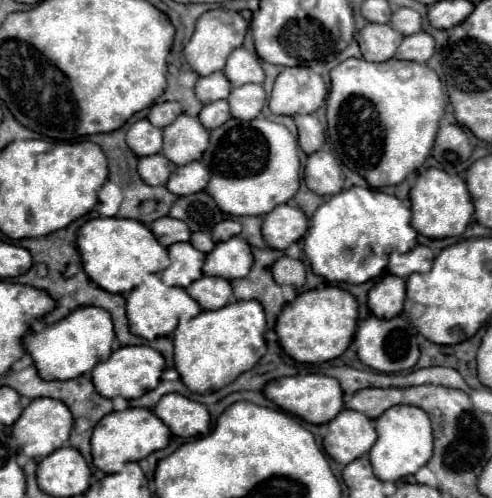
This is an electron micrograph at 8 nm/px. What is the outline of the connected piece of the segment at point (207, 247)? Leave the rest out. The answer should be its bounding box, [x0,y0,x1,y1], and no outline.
[190,231,214,253]

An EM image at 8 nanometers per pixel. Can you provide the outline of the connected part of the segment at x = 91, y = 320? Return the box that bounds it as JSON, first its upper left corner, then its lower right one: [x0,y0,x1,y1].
[24,307,114,379]

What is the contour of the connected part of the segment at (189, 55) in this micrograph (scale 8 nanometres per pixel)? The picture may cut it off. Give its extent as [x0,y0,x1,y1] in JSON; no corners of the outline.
[184,9,248,77]

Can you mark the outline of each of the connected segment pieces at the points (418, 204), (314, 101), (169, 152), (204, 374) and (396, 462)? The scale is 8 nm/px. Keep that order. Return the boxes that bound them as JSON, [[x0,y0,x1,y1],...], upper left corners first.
[[410,167,474,239],[270,67,328,115],[164,115,208,165],[174,301,266,393],[370,405,432,481]]

